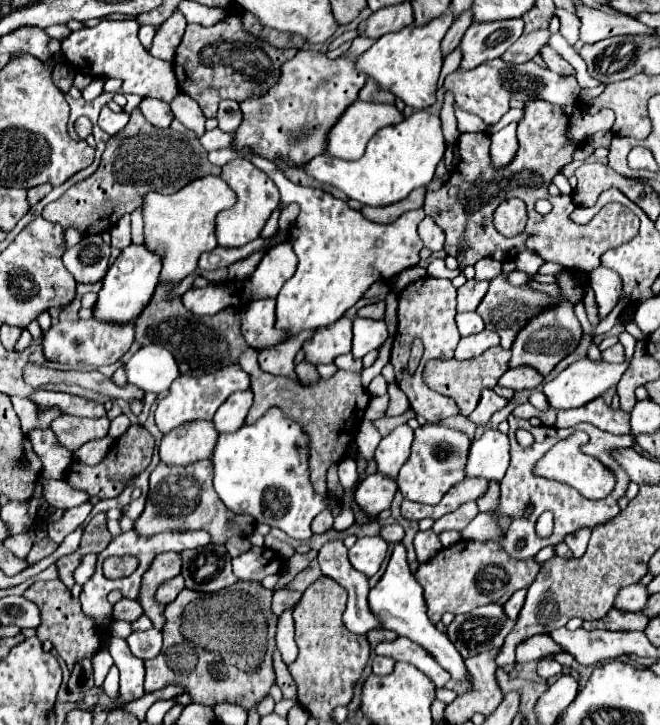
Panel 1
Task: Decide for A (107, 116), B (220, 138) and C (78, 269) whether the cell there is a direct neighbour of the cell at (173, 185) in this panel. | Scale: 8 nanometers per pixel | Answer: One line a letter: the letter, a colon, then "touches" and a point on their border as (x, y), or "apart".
A: touches (123, 127)
B: touches (201, 145)
C: touches (91, 234)

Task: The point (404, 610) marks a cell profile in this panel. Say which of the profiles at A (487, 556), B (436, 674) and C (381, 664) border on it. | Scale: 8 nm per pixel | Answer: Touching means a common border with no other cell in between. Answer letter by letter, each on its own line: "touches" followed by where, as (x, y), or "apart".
A: touches (423, 597)
B: touches (427, 652)
C: apart

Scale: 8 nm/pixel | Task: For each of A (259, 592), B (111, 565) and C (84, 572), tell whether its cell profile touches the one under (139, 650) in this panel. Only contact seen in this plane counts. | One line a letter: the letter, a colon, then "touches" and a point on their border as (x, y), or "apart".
A: touches (160, 648)
B: apart
C: apart

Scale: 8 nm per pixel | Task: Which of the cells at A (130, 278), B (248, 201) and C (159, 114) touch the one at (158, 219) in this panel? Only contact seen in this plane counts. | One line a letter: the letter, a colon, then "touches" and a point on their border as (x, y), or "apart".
A: touches (159, 254)
B: touches (226, 208)
C: apart

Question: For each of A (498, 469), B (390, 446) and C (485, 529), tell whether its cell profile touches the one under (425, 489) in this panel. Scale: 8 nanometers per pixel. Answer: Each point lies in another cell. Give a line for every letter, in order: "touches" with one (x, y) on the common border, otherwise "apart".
A: touches (467, 458)
B: touches (409, 454)
C: apart

